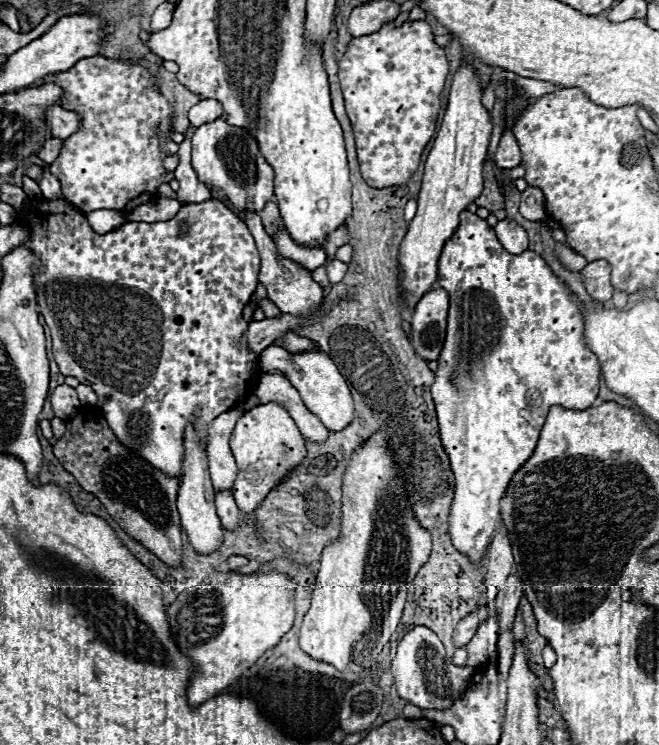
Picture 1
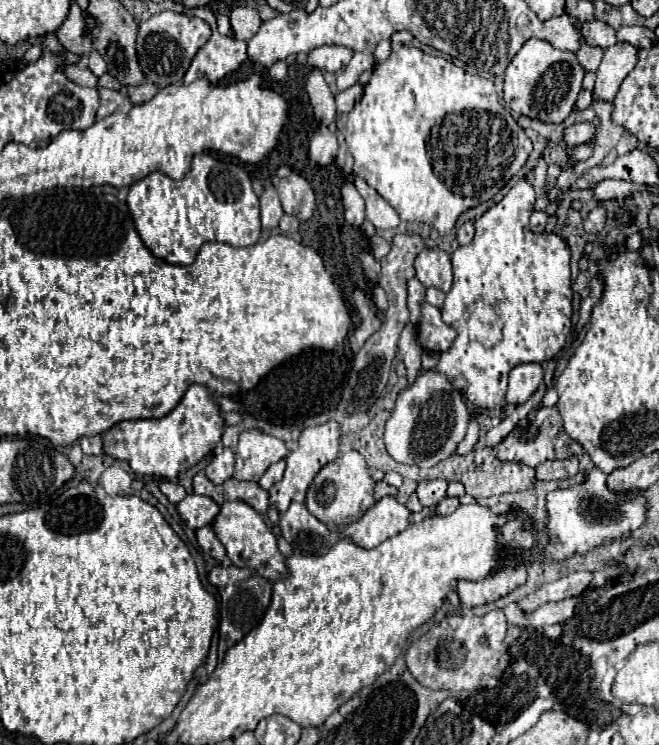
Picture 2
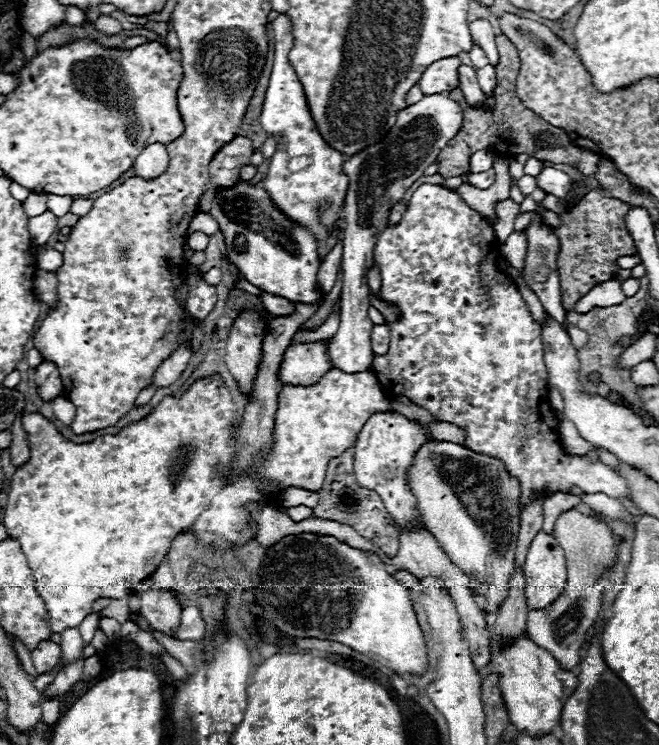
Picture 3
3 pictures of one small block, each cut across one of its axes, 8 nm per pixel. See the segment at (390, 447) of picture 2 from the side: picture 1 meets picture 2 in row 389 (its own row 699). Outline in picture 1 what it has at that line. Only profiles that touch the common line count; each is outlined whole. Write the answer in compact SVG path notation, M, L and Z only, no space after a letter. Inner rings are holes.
M424 624L412 628L398 644L398 652L392 660L392 674L394 684L400 698L416 704L418 708L436 708L444 710L452 706L452 702L466 690L472 668L458 668L458 666L444 666L444 646L438 636Z

